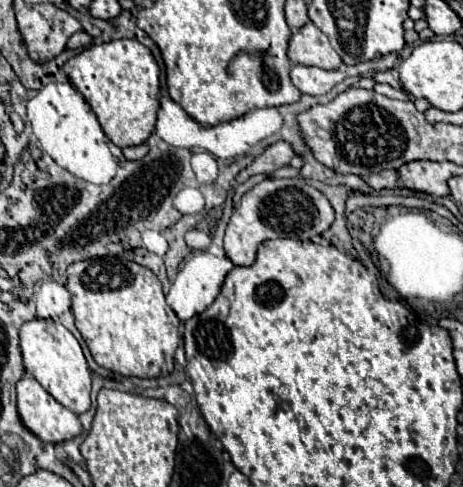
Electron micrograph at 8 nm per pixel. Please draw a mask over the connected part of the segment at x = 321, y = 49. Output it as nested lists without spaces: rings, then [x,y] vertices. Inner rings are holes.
[[[312,21],[292,35],[288,43],[288,57],[292,63],[316,65],[322,69],[338,69],[342,65],[342,59],[332,49],[328,37]]]

